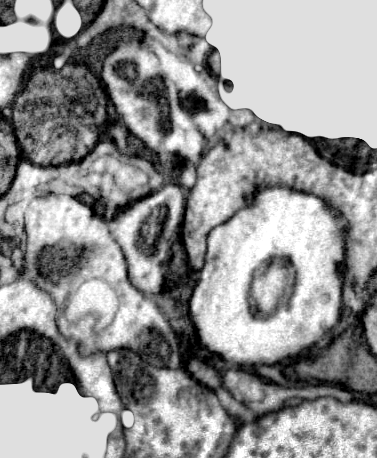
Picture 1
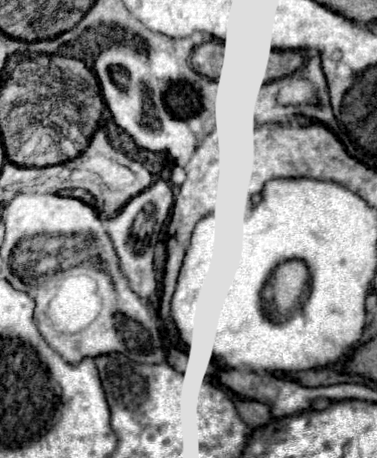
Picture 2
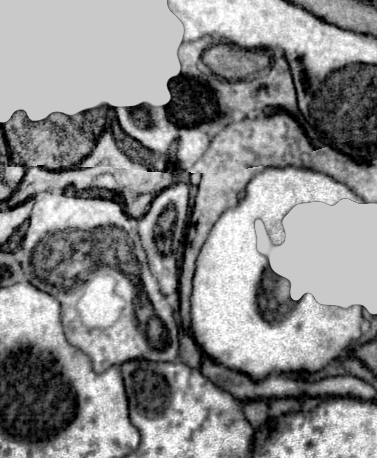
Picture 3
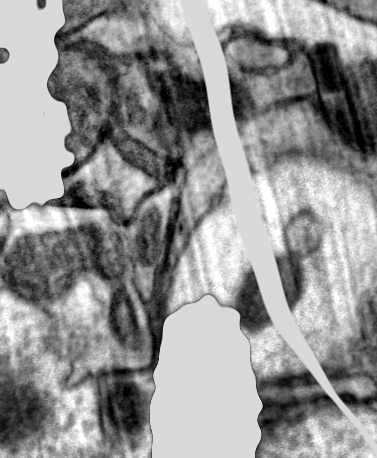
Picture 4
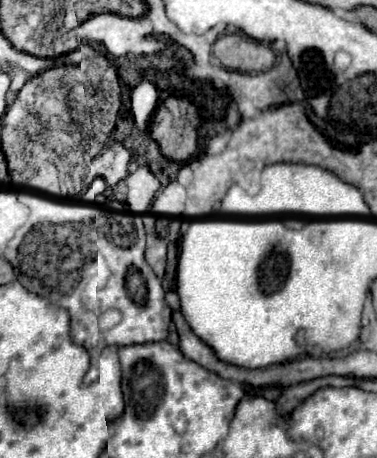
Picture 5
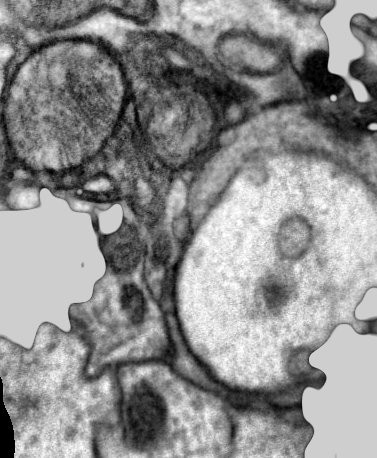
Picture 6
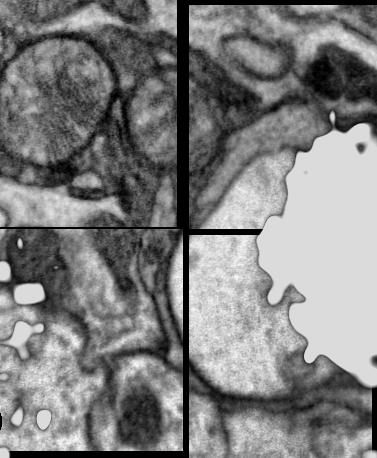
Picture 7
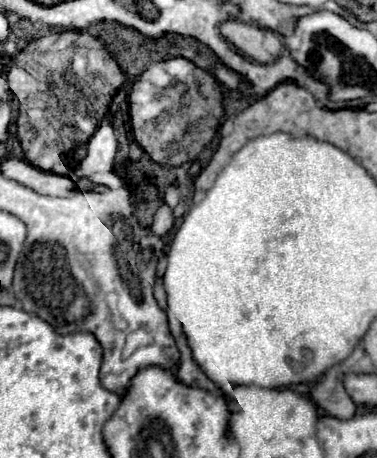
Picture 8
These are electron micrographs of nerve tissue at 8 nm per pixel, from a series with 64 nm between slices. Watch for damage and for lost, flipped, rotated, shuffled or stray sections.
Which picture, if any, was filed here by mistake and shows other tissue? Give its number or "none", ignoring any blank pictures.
none

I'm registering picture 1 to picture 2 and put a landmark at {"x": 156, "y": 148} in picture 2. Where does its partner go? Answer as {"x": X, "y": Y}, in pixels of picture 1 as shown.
{"x": 167, "y": 149}

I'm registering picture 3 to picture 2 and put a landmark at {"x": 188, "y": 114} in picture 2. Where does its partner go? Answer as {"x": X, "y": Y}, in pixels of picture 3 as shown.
{"x": 194, "y": 117}

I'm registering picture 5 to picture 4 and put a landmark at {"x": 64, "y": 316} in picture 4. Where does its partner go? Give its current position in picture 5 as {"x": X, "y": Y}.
{"x": 76, "y": 310}

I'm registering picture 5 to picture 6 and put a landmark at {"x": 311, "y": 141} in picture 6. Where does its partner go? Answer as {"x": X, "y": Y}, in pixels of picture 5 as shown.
{"x": 308, "y": 145}

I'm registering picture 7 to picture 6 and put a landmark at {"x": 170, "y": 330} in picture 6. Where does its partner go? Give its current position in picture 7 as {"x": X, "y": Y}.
{"x": 164, "y": 323}

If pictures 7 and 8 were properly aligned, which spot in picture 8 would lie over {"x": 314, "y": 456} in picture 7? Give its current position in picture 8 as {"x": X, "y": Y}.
{"x": 313, "y": 442}

